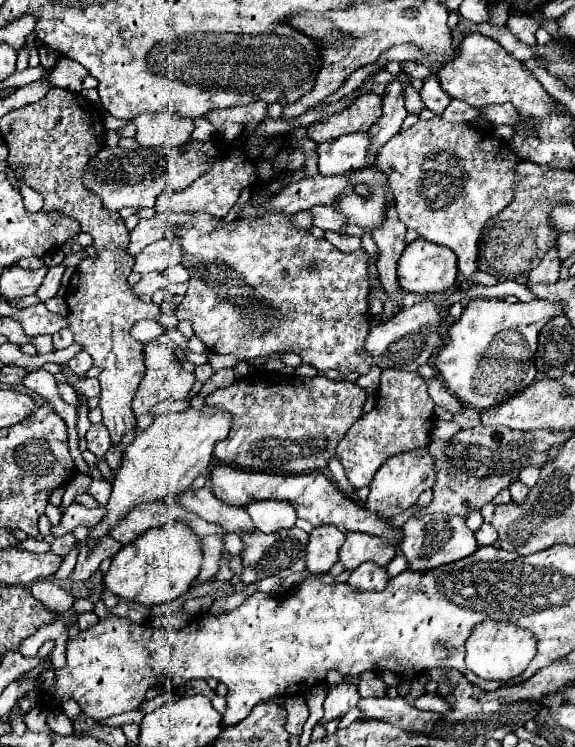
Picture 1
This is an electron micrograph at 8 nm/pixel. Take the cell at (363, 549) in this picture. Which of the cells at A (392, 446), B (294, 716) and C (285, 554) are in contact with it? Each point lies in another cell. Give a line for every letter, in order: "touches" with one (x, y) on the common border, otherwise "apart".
A: apart
B: apart
C: apart

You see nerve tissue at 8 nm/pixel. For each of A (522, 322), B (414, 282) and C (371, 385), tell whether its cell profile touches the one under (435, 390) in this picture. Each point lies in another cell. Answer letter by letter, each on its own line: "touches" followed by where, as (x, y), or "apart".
A: touches (451, 392)
B: apart
C: apart

